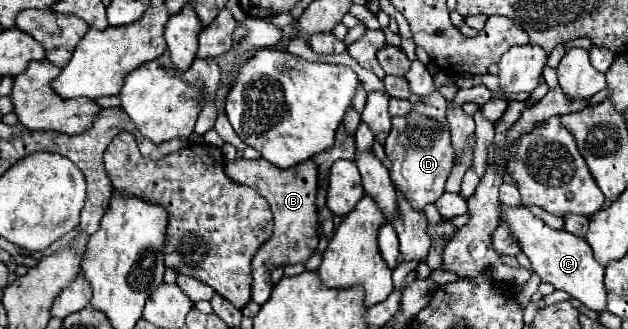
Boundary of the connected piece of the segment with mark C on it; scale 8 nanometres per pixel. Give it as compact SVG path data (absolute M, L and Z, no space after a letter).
M499 203L499 223L505 223L519 243L521 251L529 257L531 269L541 277L543 283L551 283L555 289L569 293L573 299L581 301L587 309L601 313L607 309L607 291L603 283L605 267L595 263L593 251L583 237L575 237L567 231L555 231L537 219L527 205L507 207Z

